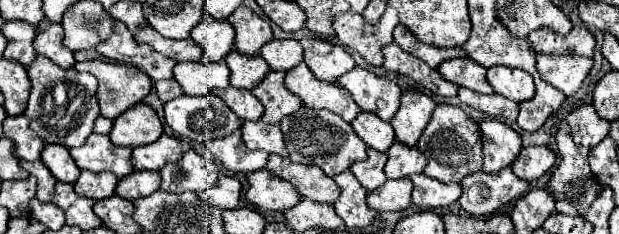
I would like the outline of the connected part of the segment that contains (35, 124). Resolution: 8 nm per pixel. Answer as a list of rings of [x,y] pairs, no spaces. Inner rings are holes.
[[[36,56],[36,60],[28,66],[28,76],[32,82],[32,92],[24,116],[30,118],[30,128],[46,142],[46,144],[62,144],[66,148],[82,146],[84,140],[92,134],[94,122],[100,116],[98,110],[98,80],[88,72],[78,72],[74,68],[60,68],[50,62],[46,56]],[[54,88],[66,88],[62,102],[54,102]]]

